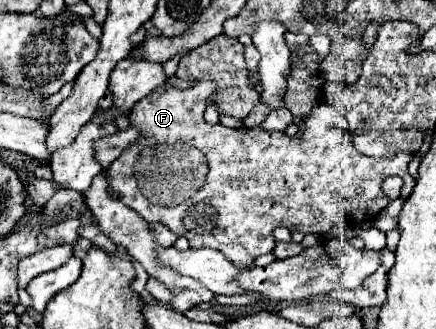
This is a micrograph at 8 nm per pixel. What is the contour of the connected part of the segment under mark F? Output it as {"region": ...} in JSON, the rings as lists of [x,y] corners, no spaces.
{"region":[[[200,80],[196,86],[188,88],[188,90],[178,90],[172,86],[158,86],[158,90],[154,90],[152,94],[148,94],[146,98],[142,98],[138,104],[134,104],[132,112],[128,114],[132,120],[132,126],[136,126],[140,130],[140,140],[130,146],[130,150],[126,150],[126,154],[122,154],[122,158],[118,158],[116,162],[112,162],[106,168],[106,180],[108,180],[108,194],[116,200],[120,200],[122,204],[130,206],[134,212],[138,212],[148,224],[152,222],[160,222],[164,224],[168,230],[172,230],[176,236],[184,236],[188,238],[192,248],[216,248],[220,250],[226,258],[230,258],[234,264],[238,266],[252,266],[254,260],[262,254],[268,254],[274,250],[274,236],[272,230],[276,226],[286,226],[286,228],[298,228],[300,232],[308,234],[324,234],[334,226],[344,226],[348,222],[356,222],[360,218],[374,218],[382,208],[386,208],[388,198],[382,192],[382,182],[386,178],[386,174],[398,174],[404,178],[404,196],[410,196],[412,186],[414,186],[414,178],[408,174],[408,164],[414,158],[412,154],[396,154],[394,158],[370,158],[360,154],[350,138],[350,130],[348,130],[348,122],[346,118],[342,118],[342,114],[338,114],[338,110],[332,104],[318,104],[308,116],[306,116],[306,124],[304,124],[304,134],[298,136],[286,136],[284,132],[266,132],[266,130],[258,130],[258,128],[226,128],[220,124],[208,124],[204,120],[204,110],[210,102],[210,96],[214,96],[218,92],[218,84],[214,80]]]}

